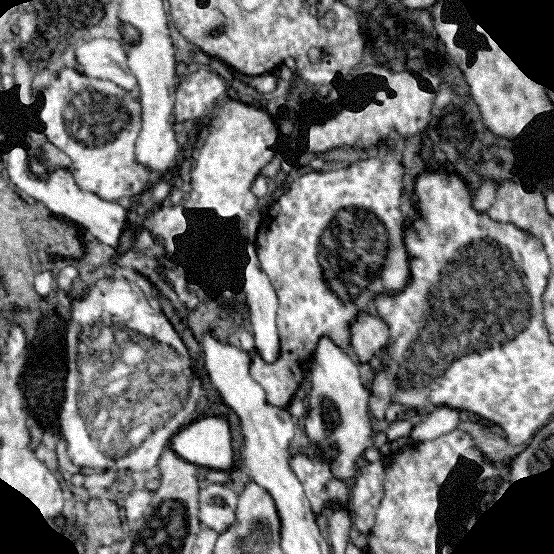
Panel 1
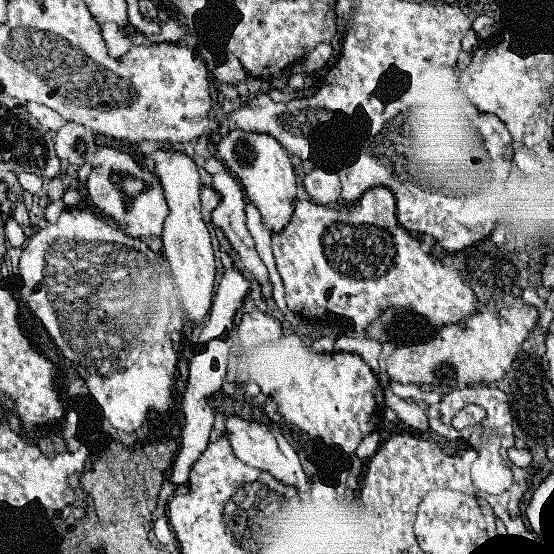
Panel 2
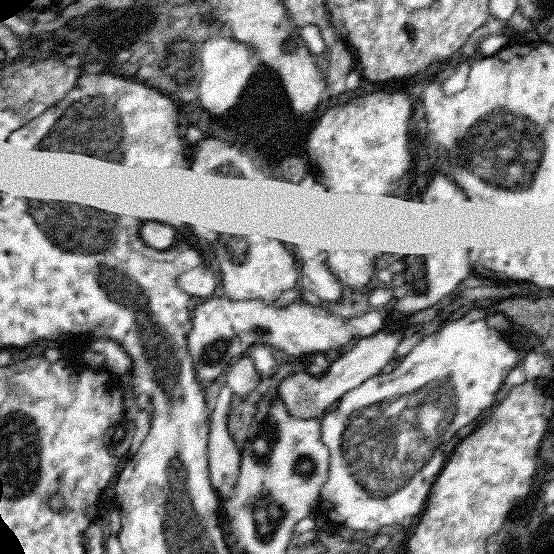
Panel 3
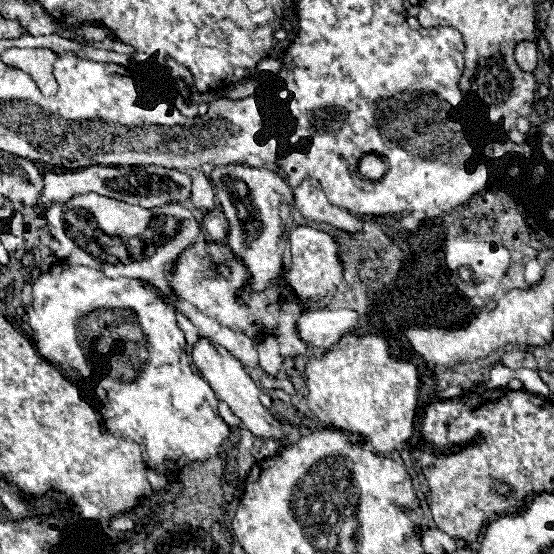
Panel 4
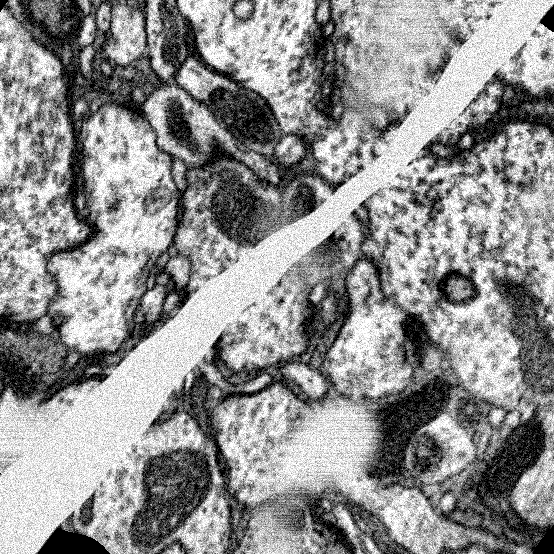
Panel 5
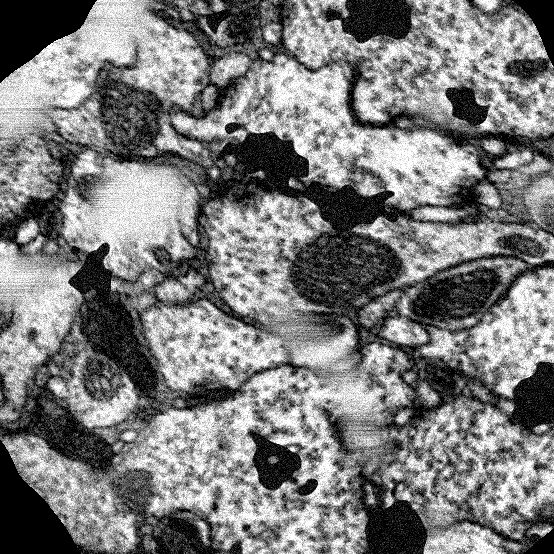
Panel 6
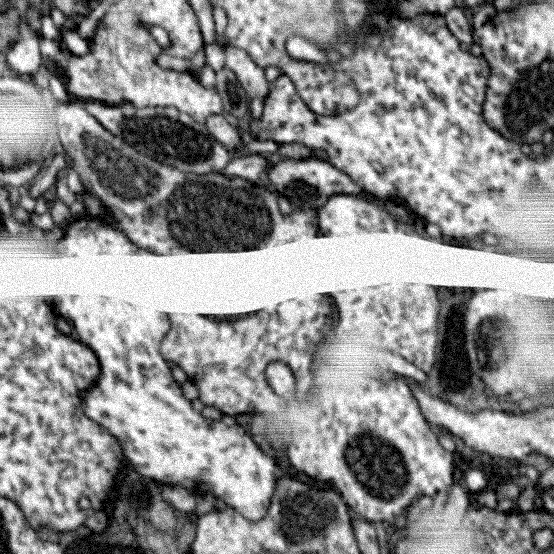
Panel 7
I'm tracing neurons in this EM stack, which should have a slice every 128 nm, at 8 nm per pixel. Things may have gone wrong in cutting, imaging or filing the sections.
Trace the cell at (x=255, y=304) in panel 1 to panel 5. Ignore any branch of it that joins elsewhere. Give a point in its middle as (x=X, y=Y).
(x=290, y=151)

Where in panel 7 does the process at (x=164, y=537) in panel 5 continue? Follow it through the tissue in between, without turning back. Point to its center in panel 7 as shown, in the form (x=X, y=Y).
(x=302, y=519)

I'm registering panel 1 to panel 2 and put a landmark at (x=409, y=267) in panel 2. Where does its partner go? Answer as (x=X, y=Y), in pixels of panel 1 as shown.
(x=373, y=197)

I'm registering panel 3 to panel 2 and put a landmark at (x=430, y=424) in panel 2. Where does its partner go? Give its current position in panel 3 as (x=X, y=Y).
(x=341, y=49)

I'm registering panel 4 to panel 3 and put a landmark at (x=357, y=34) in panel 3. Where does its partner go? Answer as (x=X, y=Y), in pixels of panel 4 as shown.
(x=470, y=407)

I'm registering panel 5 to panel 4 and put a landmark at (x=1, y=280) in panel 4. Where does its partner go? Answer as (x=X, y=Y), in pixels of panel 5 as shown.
(x=86, y=65)

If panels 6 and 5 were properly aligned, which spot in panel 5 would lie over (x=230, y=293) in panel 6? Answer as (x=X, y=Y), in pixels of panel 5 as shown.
(x=306, y=345)

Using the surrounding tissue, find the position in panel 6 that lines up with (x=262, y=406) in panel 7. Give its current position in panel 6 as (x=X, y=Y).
(x=217, y=199)

